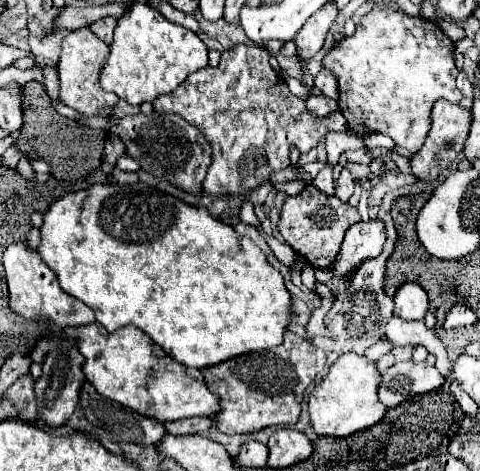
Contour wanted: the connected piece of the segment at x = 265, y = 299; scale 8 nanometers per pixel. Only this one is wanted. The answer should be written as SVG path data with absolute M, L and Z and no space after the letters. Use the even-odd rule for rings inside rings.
M133 183L133 185L95 185L87 191L79 191L79 193L71 193L65 195L61 199L57 199L55 203L49 205L47 213L45 213L45 221L41 225L41 243L37 253L41 255L41 259L57 273L61 287L65 293L77 297L79 301L83 301L85 305L89 305L97 317L97 321L109 331L117 331L125 325L135 325L141 331L145 331L157 345L161 345L161 349L175 361L187 365L187 367L195 367L195 369L203 369L203 367L211 367L217 365L225 359L249 353L249 351L261 351L261 349L269 349L269 347L277 347L281 345L285 327L289 323L289 293L285 289L283 283L283 275L271 267L263 255L263 251L249 239L249 237L241 237L235 233L235 229L231 225L225 225L217 219L213 219L209 215L209 211L205 207L191 207L181 203L179 199L173 199L169 195L157 193L155 189L147 187L145 183ZM143 229L151 229L151 237L143 237L145 241L135 241L137 233L141 233Z

